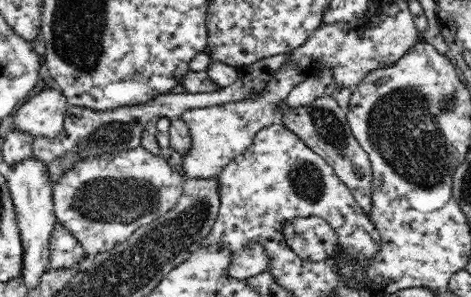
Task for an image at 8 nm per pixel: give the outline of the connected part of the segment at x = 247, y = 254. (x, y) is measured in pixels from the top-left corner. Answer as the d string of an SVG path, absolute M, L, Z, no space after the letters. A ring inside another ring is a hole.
M252 241L240 250L239 256L230 262L229 273L241 279L253 278L262 272L269 272L270 255L259 241Z

